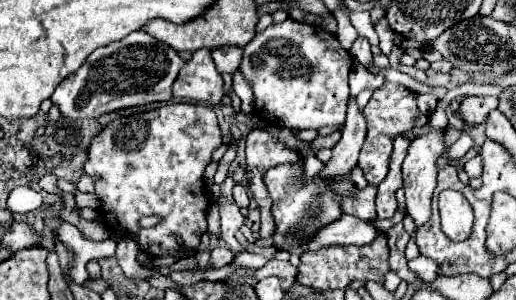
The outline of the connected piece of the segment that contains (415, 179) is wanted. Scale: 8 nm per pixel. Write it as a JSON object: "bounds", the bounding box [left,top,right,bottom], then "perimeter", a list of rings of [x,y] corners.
{"bounds":[402,133,444,227],"perimeter":[[[428,133],[424,137],[418,137],[410,143],[408,155],[402,163],[402,179],[404,179],[404,195],[406,195],[406,211],[414,219],[414,225],[420,227],[430,219],[430,199],[436,187],[436,161],[440,155],[444,155],[444,133]]]}

